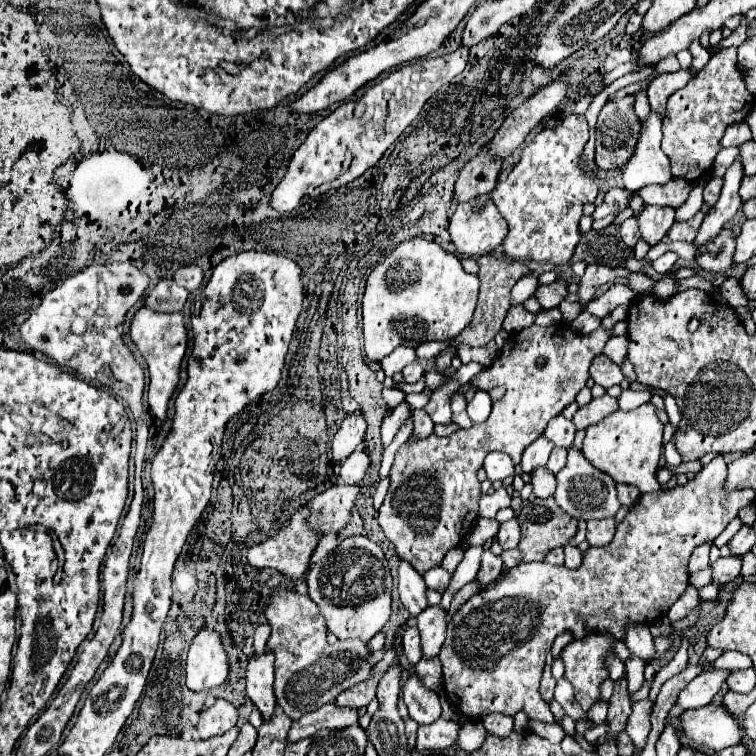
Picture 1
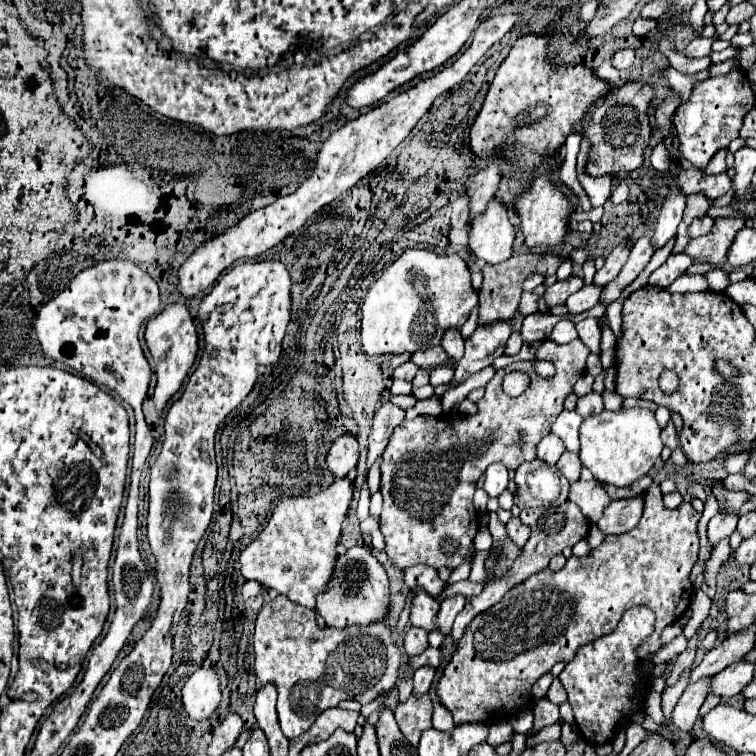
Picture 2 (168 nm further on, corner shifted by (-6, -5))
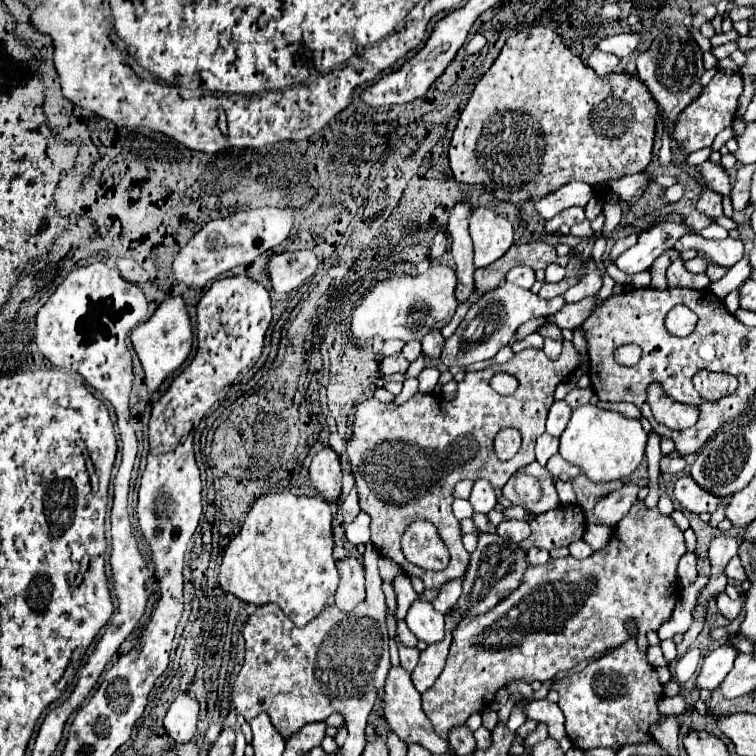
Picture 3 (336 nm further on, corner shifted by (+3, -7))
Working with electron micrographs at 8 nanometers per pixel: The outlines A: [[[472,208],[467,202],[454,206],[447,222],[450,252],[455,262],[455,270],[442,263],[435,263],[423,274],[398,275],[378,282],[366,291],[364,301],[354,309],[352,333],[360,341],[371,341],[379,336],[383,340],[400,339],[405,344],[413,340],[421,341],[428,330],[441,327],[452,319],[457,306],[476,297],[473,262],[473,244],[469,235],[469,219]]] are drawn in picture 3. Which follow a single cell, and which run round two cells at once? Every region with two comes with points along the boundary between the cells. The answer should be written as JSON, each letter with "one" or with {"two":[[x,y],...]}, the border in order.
{"A":{"two":[[455,270],[456,283],[453,293],[458,304]]}}

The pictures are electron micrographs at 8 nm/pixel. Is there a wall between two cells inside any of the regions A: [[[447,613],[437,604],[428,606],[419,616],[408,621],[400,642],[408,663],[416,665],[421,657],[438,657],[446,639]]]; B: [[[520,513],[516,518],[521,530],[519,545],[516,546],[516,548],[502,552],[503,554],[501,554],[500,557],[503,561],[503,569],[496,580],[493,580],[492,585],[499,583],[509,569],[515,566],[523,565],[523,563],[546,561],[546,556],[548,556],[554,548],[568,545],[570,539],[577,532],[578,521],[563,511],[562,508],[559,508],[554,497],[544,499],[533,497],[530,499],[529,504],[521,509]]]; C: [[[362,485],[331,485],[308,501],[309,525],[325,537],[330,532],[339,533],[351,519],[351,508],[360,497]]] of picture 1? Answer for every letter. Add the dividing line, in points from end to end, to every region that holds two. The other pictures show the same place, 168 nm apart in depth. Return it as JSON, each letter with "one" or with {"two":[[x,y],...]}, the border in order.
{"A":{"two":[[415,619],[420,638],[423,656]]},"B":"one","C":"one"}

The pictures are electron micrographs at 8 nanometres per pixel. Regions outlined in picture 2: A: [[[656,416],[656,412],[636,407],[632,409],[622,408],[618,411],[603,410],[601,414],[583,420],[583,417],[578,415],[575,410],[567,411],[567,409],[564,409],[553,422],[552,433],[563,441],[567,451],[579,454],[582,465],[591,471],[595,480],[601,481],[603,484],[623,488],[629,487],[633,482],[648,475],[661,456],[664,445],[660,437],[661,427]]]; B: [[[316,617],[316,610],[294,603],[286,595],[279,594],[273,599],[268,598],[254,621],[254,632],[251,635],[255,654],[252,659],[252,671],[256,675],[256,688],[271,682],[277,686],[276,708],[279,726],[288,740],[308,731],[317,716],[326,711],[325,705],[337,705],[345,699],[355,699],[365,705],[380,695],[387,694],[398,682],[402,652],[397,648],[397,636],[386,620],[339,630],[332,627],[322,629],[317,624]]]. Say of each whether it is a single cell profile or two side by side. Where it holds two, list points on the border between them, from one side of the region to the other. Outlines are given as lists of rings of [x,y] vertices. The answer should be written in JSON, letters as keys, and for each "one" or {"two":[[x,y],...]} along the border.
{"A":{"two":[[584,420],[579,427],[579,453]]},"B":"one"}

